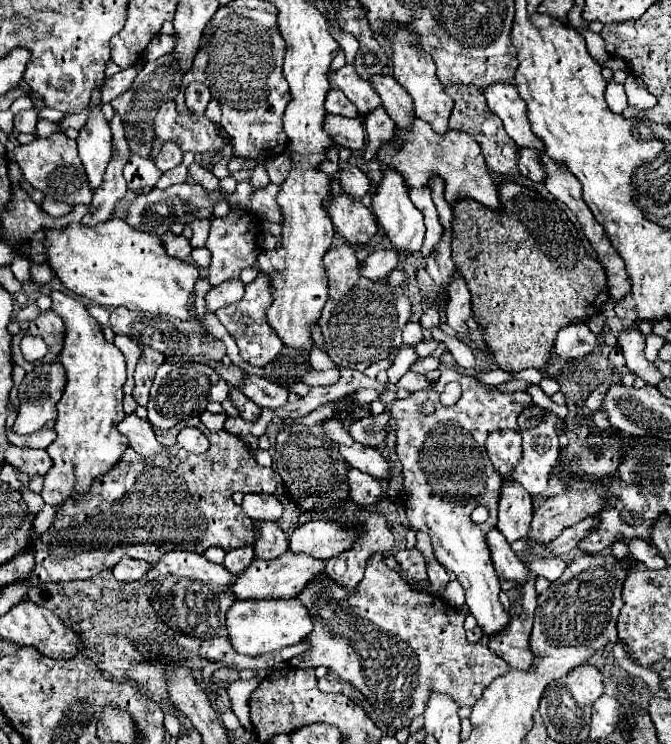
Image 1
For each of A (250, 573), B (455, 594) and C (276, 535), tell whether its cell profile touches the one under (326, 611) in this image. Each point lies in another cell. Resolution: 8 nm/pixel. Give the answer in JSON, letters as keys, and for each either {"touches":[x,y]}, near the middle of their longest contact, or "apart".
{"A":{"touches":[308,581]},"B":{"touches":[450,603]},"C":"apart"}

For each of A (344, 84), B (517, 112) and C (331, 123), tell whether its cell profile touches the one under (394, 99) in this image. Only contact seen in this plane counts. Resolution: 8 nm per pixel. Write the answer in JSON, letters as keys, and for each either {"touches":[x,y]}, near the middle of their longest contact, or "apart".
{"A":{"touches":[375,92]},"B":"apart","C":"apart"}

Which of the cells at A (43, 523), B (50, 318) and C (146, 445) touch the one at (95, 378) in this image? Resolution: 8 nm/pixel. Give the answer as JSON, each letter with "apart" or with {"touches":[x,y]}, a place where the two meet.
{"A":{"touches":[51,505]},"B":{"touches":[61,333]},"C":{"touches":[122,433]}}

